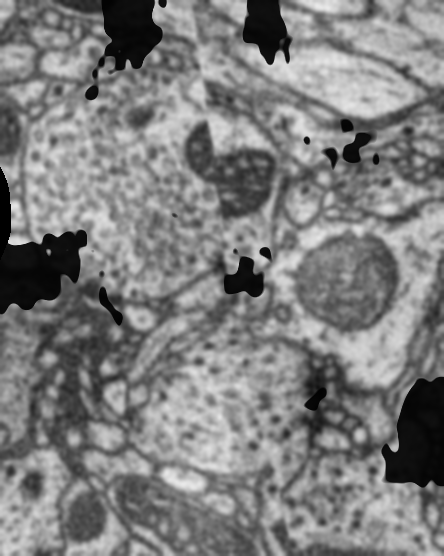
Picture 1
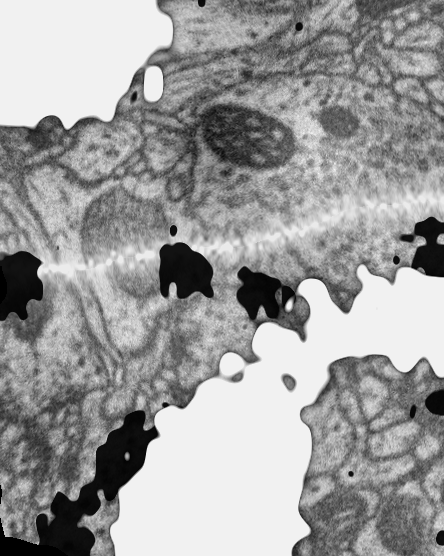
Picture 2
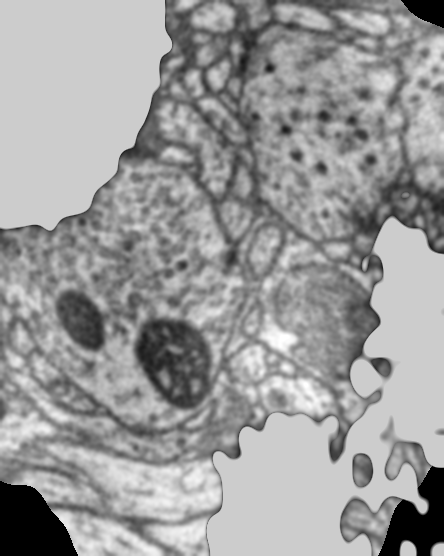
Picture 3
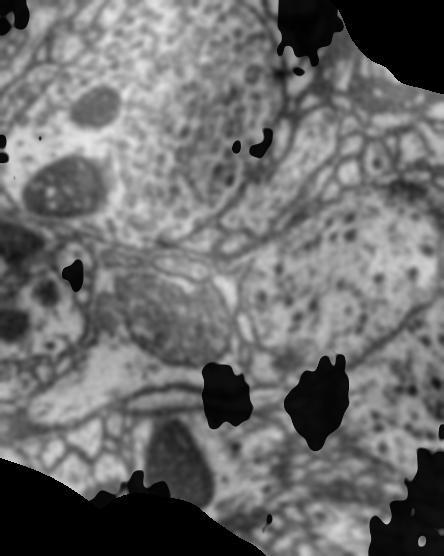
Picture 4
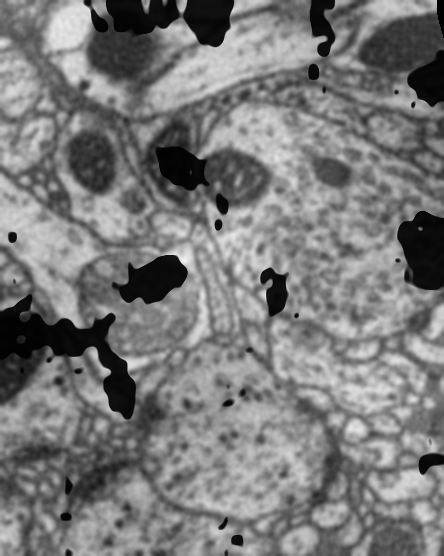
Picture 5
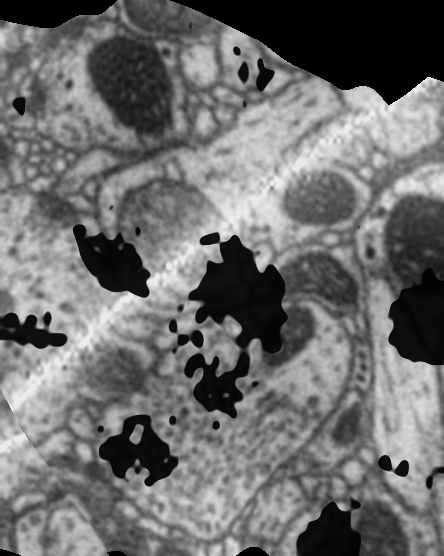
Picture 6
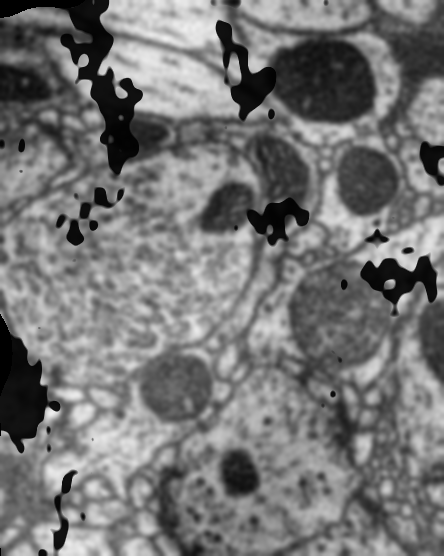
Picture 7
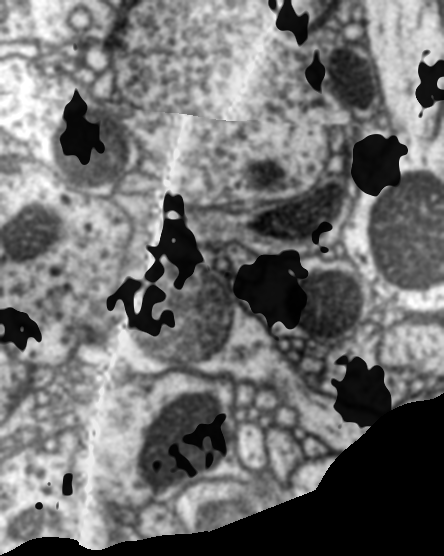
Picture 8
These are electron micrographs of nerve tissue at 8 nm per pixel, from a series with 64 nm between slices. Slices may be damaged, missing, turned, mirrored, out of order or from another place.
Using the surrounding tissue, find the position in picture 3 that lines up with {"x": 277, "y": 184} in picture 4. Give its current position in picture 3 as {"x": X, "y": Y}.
{"x": 206, "y": 154}

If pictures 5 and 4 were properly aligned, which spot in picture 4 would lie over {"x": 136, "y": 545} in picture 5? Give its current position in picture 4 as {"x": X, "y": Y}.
{"x": 419, "y": 392}

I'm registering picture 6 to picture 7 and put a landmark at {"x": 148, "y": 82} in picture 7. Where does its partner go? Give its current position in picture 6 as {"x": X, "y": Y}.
{"x": 407, "y": 425}

